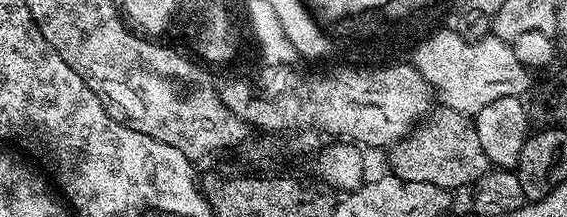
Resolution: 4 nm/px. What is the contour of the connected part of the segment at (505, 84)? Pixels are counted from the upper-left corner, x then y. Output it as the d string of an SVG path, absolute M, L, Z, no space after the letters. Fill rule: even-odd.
M439 34L437 38L430 39L418 52L416 68L420 68L434 85L441 87L442 98L445 98L443 106L452 108L461 114L476 115L480 108L492 104L492 100L504 100L504 96L513 98L525 95L525 90L531 89L531 71L520 60L516 60L516 52L513 45L493 36L475 38L474 42L462 42L452 34Z

